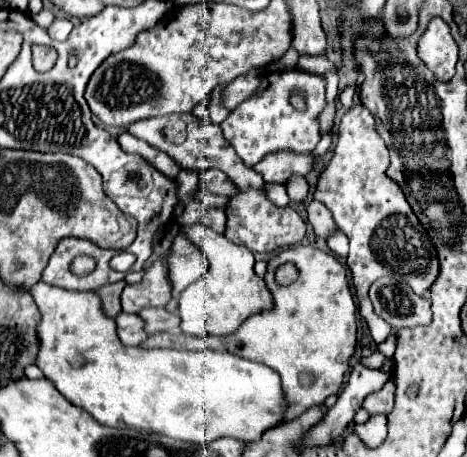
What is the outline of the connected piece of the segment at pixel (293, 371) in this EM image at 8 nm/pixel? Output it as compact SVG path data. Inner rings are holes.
M297 244L271 256L265 284L275 298L273 310L247 318L235 334L227 336L227 346L229 352L265 364L281 376L283 392L289 402L283 420L293 420L307 408L323 404L329 394L339 392L357 344L357 308L349 290L345 266L331 252L313 246ZM287 262L297 266L299 276L293 284L279 286L275 282L275 270Z

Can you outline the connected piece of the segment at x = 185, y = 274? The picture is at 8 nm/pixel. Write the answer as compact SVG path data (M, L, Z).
M181 232L173 242L171 258L167 262L175 298L185 286L195 282L207 270L207 258L203 258L203 252L193 242L189 242Z

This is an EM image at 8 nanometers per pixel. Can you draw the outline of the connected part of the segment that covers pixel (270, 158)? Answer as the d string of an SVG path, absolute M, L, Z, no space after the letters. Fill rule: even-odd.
M277 150L275 154L267 154L255 166L255 170L263 176L265 182L287 184L291 176L307 176L313 170L315 156L311 154L293 154L293 150Z

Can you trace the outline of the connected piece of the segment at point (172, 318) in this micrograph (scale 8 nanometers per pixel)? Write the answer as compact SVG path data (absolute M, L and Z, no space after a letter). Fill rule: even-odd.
M145 308L145 310L139 312L139 316L143 318L145 332L149 336L157 334L157 332L163 332L163 330L177 328L177 316L167 312L165 308Z

